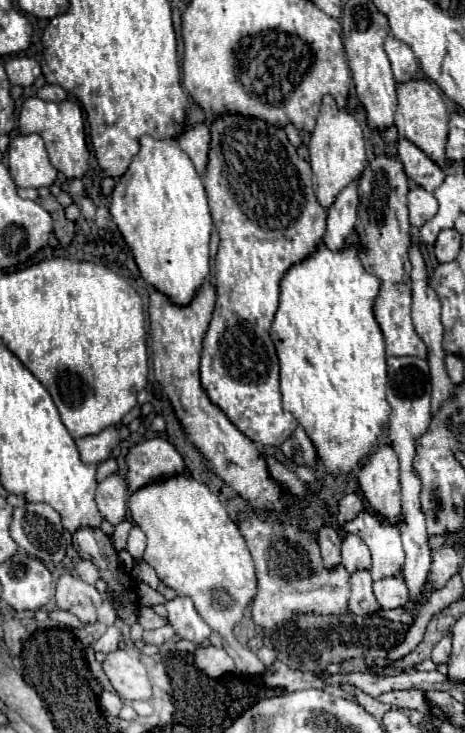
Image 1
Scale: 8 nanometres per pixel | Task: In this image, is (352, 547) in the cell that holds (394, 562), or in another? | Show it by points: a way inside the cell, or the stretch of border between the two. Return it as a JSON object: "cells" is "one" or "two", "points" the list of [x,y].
{"cells":"two","points":[[346,534],[355,534],[357,537],[360,537],[368,547],[368,550],[370,550],[372,566],[369,570]]}

